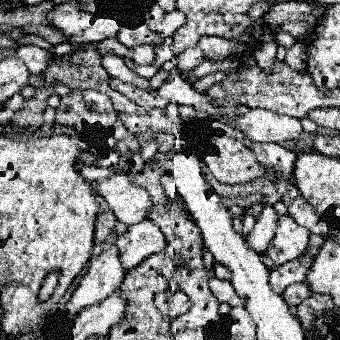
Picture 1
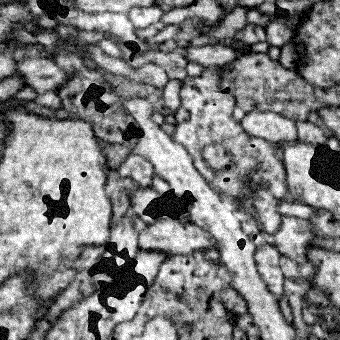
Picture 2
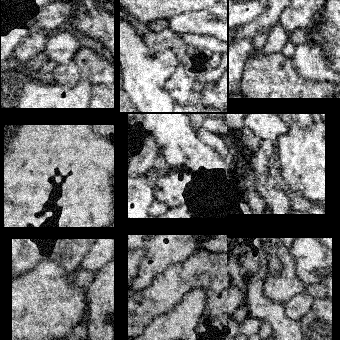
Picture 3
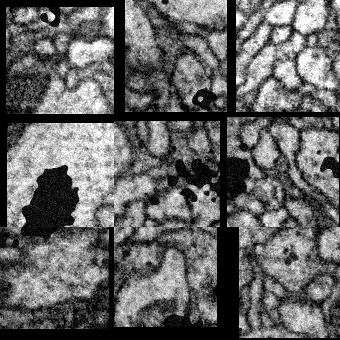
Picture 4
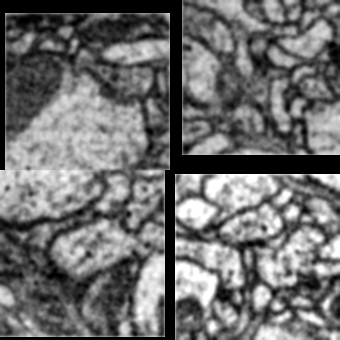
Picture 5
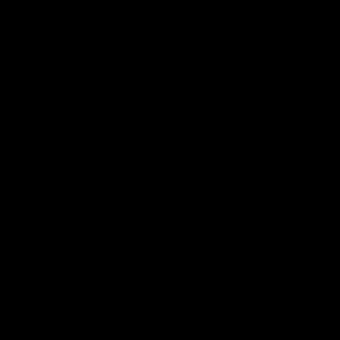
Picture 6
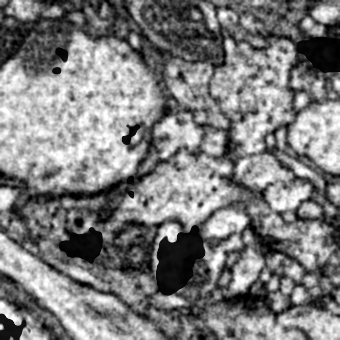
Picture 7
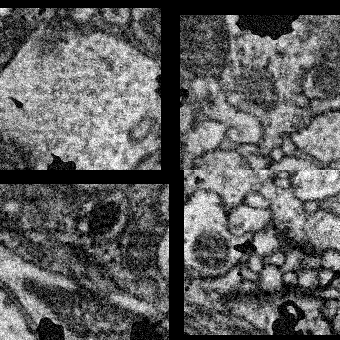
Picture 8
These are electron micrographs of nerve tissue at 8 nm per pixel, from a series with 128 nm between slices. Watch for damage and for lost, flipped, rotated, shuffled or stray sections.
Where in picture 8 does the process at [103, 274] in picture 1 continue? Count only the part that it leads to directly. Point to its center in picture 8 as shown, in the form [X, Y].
[206, 135]

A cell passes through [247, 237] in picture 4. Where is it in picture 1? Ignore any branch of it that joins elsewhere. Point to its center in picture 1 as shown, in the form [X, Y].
[146, 239]

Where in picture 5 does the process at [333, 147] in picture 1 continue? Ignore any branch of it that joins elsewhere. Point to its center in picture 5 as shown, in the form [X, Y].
[316, 88]

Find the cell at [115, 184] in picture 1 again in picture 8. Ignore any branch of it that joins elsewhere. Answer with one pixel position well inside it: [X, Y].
[244, 220]

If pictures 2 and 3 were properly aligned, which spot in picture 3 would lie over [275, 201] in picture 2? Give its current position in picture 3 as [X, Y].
[269, 199]

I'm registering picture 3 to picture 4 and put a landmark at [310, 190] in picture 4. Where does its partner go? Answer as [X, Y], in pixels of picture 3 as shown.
[296, 174]

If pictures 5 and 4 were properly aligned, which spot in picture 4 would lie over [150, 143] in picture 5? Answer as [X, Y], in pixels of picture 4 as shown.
[138, 139]

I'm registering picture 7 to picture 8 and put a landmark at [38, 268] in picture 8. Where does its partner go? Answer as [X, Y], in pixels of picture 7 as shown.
[39, 254]

